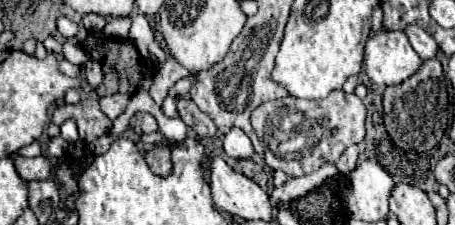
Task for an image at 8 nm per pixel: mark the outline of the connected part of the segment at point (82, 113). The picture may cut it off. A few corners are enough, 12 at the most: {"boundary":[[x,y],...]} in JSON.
{"boundary":[[96,98],[56,106],[52,122],[76,120],[80,140],[104,134]]}

